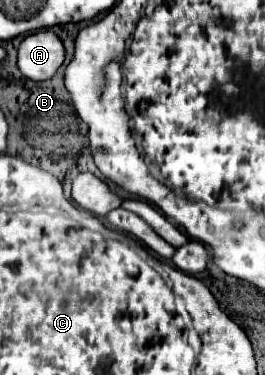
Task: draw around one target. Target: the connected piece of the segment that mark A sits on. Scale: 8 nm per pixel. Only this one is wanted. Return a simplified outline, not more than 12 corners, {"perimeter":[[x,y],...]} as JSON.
{"perimeter":[[51,30],[23,38],[17,68],[29,80],[51,78],[65,48]]}

